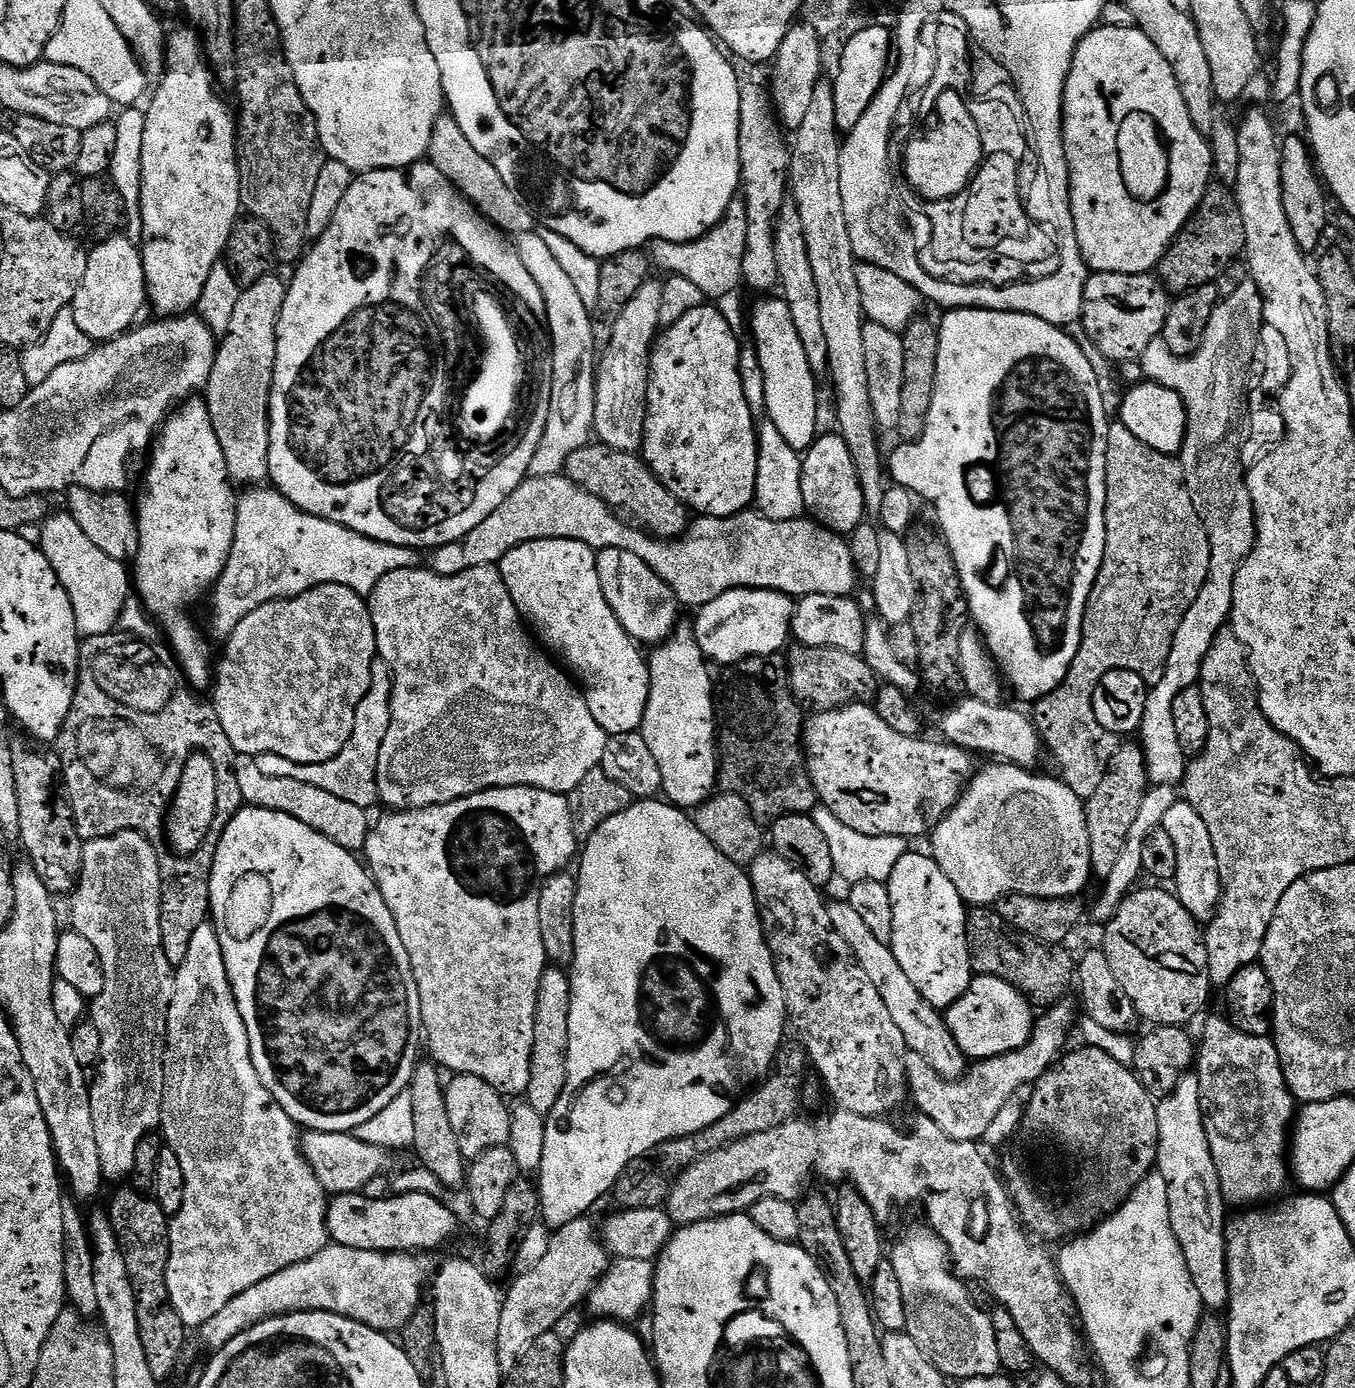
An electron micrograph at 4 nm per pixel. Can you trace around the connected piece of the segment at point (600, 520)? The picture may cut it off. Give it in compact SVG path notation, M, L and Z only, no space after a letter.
M567 475L533 476L524 480L470 534L460 540L443 544L441 548L431 553L431 571L439 576L453 576L462 574L466 570L474 570L474 566L483 564L499 565L500 559L510 550L522 546L526 542L535 540L549 540L550 538L566 538L574 542L586 542L586 546L594 549L609 548L610 550L627 550L637 558L642 558L650 570L658 576L674 592L676 599L685 609L699 610L714 602L722 594L735 588L768 588L772 592L784 592L793 598L803 598L814 594L827 596L851 597L856 588L858 573L855 563L851 560L851 550L845 537L839 532L832 532L823 524L816 523L811 518L799 520L771 520L760 515L756 510L745 510L737 516L718 518L717 516L700 516L693 519L680 537L675 540L658 540L649 533L625 522L617 513L611 511L607 504L603 504L594 494L590 494L579 484L569 480Z

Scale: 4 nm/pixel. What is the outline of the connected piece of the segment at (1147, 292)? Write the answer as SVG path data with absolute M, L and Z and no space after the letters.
M1092 272L1084 287L1084 332L1089 342L1106 359L1116 364L1139 361L1146 346L1150 346L1150 342L1163 333L1169 303L1169 293L1155 275L1126 276L1113 272Z

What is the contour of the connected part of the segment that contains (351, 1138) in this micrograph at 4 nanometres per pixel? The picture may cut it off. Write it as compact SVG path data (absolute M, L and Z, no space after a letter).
M305 1131L300 1137L300 1151L304 1153L310 1170L322 1182L324 1191L341 1196L347 1192L364 1192L375 1176L384 1172L389 1153L383 1148L362 1142L350 1132Z

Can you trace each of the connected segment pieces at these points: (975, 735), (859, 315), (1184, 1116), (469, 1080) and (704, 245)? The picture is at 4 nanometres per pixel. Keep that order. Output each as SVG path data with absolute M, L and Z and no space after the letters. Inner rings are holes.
M964 698L940 720L944 731L943 739L947 743L964 748L966 751L979 754L984 758L995 758L1000 762L1016 764L1019 768L1035 769L1035 764L1042 756L1042 741L1031 719L1012 708L1004 708L1003 703L987 704L975 698ZM981 752L981 753L980 753Z
M821 82L816 85L814 99L806 113L802 126L790 140L791 171L790 200L798 210L798 218L802 220L802 234L806 240L806 254L810 256L810 270L814 272L814 283L818 286L818 311L822 314L822 331L826 334L826 350L828 351L828 376L836 387L836 420L840 423L838 435L848 447L848 455L862 486L864 507L869 513L879 513L886 489L882 476L882 464L876 461L876 452L872 449L872 439L878 435L876 419L870 406L870 388L866 386L866 358L862 355L862 330L866 323L862 296L858 294L858 278L856 277L856 256L851 250L850 237L846 228L846 219L842 208L842 195L839 194L839 156L842 143L841 133L836 131L834 118L834 90L831 83Z
M1188 1074L1181 1075L1171 1089L1172 1096L1157 1103L1158 1114L1158 1154L1156 1163L1158 1174L1168 1187L1168 1209L1170 1210L1170 1226L1174 1230L1174 1238L1186 1258L1186 1266L1190 1278L1194 1282L1194 1290L1198 1290L1201 1305L1205 1309L1228 1307L1228 1267L1224 1257L1224 1226L1226 1223L1226 1205L1220 1193L1214 1170L1214 1162L1210 1154L1208 1139L1204 1133L1204 1116L1200 1112L1200 1087L1198 1082Z
M456 1074L451 1079L452 1081L447 1081L444 1090L446 1109L465 1160L471 1162L485 1156L493 1148L505 1147L510 1138L512 1117L509 1105L504 1105L505 1097L495 1092L486 1082L482 1082L482 1078Z
M738 194L730 202L724 219L714 225L705 236L689 240L685 244L669 240L654 240L650 244L650 260L668 276L681 276L686 282L694 282L702 290L705 301L720 302L736 287L744 283L743 258L746 256L747 204L743 195Z

